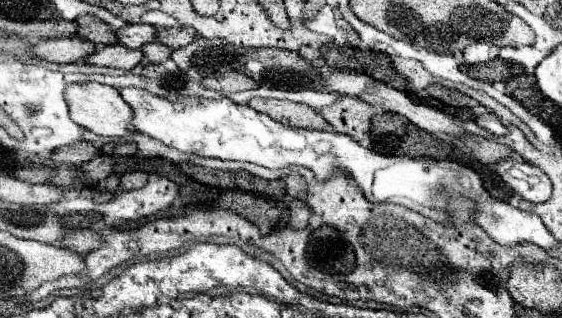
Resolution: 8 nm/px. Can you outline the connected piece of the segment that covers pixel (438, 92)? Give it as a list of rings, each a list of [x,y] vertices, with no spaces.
[[[438,83],[428,85],[426,91],[428,91],[428,95],[432,95],[438,101],[452,105],[452,107],[474,107],[474,105],[478,105],[478,101],[474,101],[472,97],[466,97],[464,93],[454,91],[454,89],[446,89],[444,85],[438,85]]]

